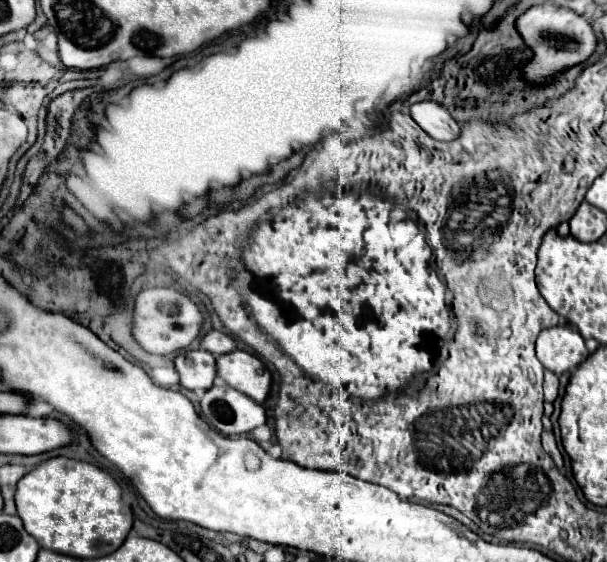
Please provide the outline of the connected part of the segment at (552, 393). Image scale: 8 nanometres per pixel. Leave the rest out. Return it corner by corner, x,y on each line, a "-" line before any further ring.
550,370
544,372
544,398
548,402
554,402
554,398
558,396
558,376
550,374

